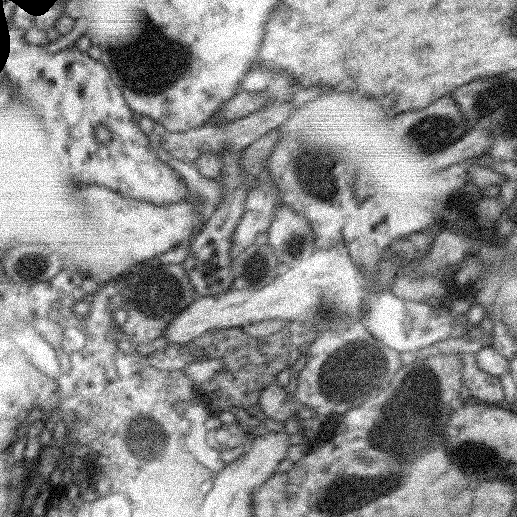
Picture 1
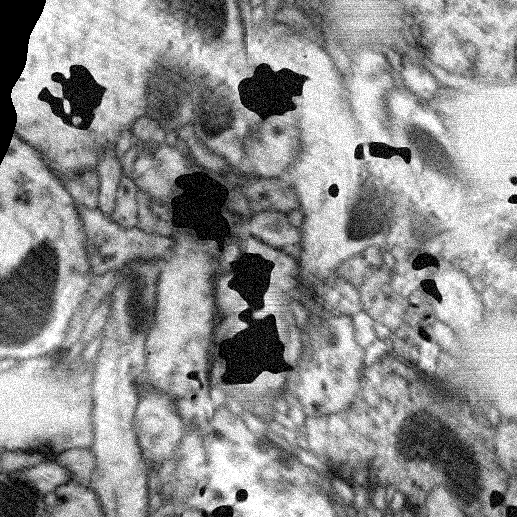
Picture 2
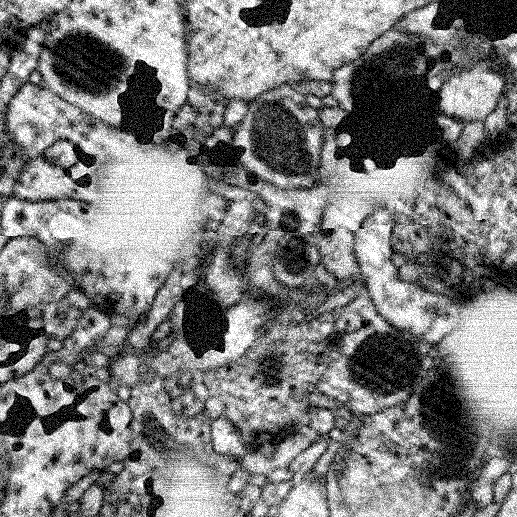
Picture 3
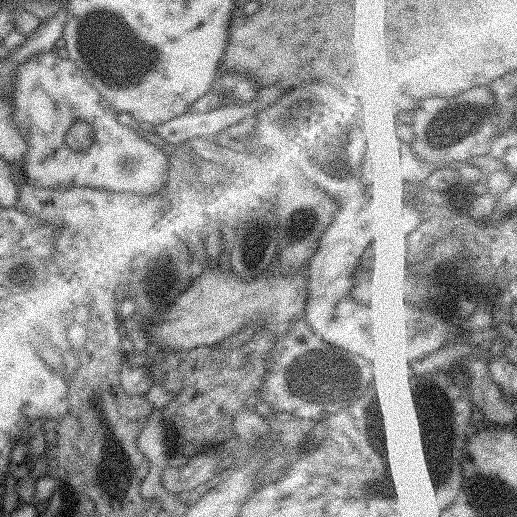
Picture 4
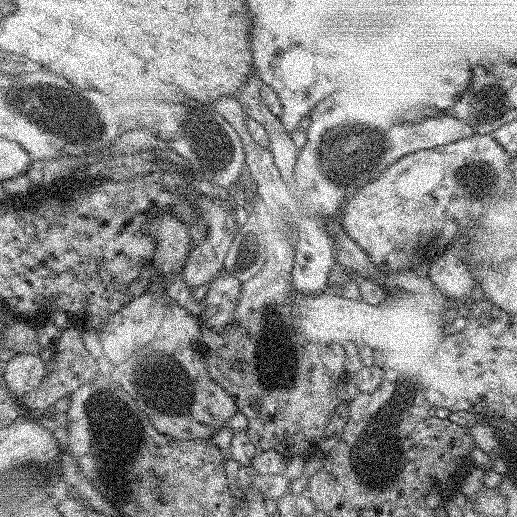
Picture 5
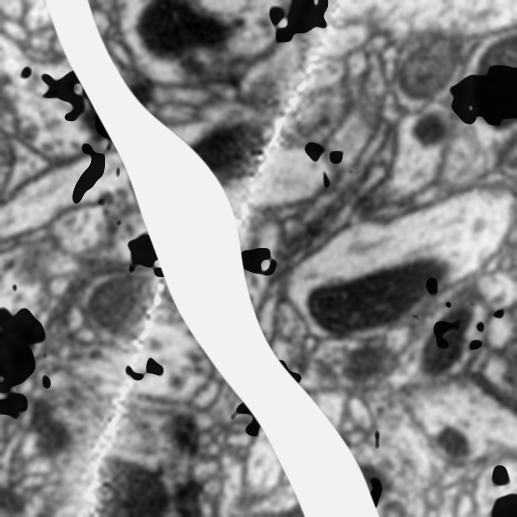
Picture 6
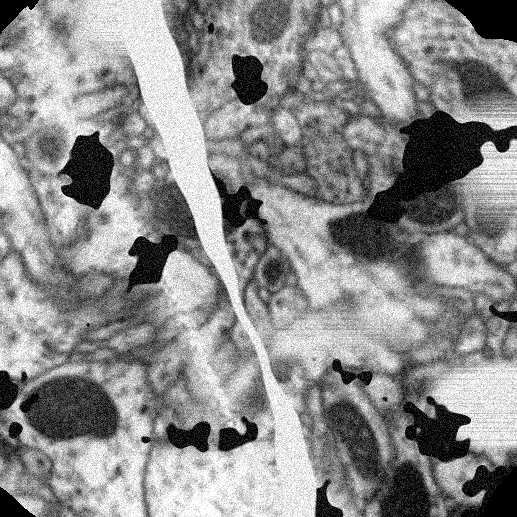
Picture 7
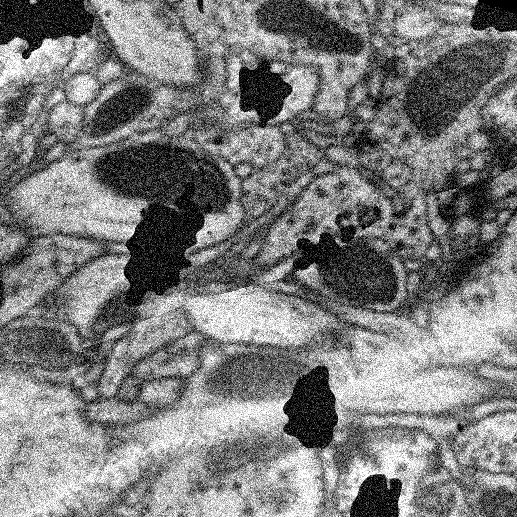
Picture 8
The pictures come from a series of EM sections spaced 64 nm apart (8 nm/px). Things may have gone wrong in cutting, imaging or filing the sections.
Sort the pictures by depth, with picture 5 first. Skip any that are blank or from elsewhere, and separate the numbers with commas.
5, 3, 4, 1, 7, 2, 6, 8

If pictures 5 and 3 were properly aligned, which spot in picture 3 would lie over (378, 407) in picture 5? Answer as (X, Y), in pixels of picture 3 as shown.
(180, 440)

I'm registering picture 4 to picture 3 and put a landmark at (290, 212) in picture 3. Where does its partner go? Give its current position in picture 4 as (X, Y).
(305, 209)

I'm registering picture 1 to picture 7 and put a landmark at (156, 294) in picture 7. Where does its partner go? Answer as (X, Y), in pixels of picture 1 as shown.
(175, 184)

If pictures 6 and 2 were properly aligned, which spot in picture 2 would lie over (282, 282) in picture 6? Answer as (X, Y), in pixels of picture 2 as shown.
(316, 258)

